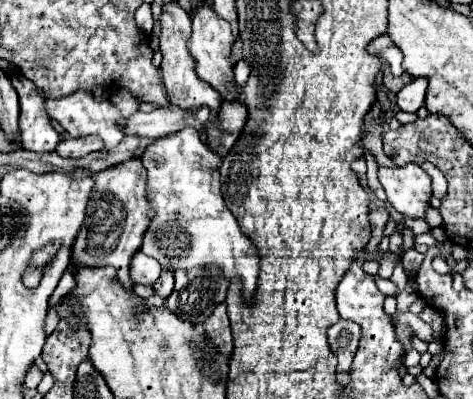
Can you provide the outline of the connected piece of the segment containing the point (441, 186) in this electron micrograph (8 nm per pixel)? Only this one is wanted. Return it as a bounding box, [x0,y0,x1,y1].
[421,163,447,199]

